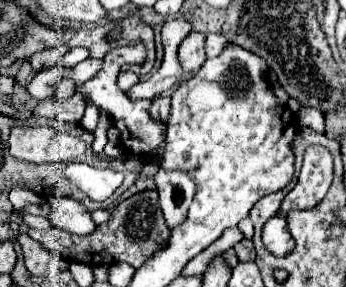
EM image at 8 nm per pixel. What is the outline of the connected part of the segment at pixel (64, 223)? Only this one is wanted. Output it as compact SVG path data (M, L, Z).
M49 196L47 198L51 210L49 210L49 224L61 230L67 230L71 234L91 234L95 230L95 222L91 220L91 214L85 210L85 206L71 198L71 196Z

